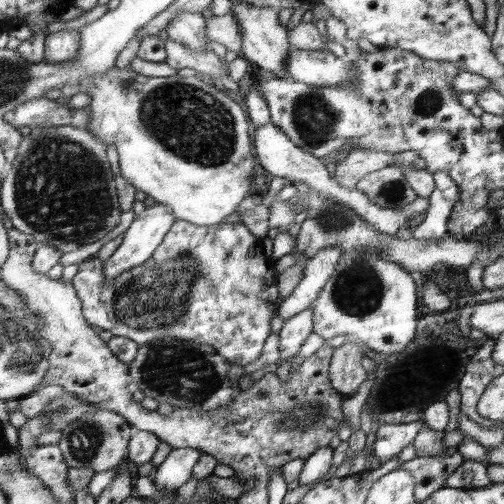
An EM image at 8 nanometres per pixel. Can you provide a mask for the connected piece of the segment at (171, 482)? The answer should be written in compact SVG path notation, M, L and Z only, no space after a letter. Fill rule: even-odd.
M188 447L172 449L166 459L155 468L151 480L157 488L177 490L193 477L193 466L202 453Z

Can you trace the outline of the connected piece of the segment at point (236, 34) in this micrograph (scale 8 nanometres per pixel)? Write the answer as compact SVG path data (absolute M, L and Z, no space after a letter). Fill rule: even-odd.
M232 11L224 16L213 16L208 19L205 31L208 44L214 41L226 47L227 51L237 55L242 53L241 28L237 16Z

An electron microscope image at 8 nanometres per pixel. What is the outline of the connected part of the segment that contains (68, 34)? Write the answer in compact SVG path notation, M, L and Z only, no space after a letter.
M79 30L58 31L48 34L44 42L44 55L46 62L67 63L75 59L80 50Z

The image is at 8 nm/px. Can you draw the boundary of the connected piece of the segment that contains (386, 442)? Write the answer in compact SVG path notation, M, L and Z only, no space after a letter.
M414 421L408 424L380 424L376 431L373 454L381 463L396 458L402 448L413 444L417 434L425 426L425 421Z

